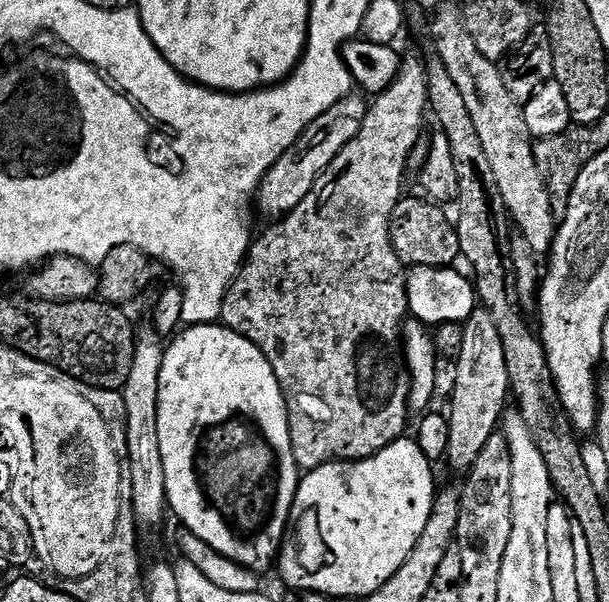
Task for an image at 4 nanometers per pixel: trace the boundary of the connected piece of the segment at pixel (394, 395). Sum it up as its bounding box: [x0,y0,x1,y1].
[220,55,429,473]

